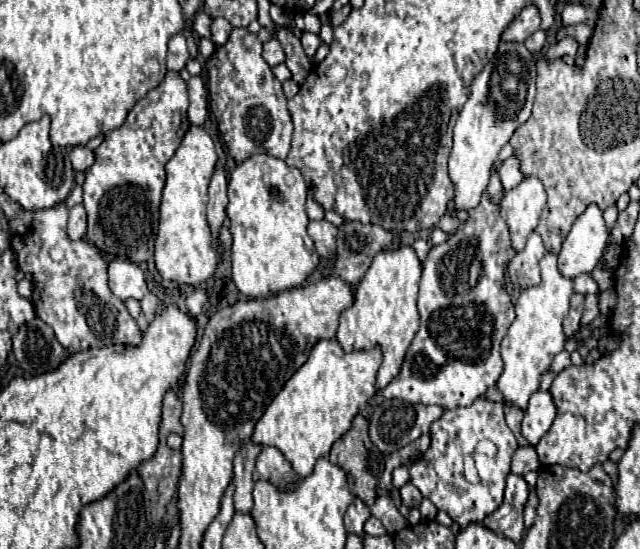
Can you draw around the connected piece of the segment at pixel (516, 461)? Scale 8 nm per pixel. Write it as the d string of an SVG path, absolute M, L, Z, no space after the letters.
M526 446L526 448L518 448L514 452L510 472L522 476L530 470L538 470L538 466L540 466L540 462L538 462L538 456L536 456L536 450L532 446Z

